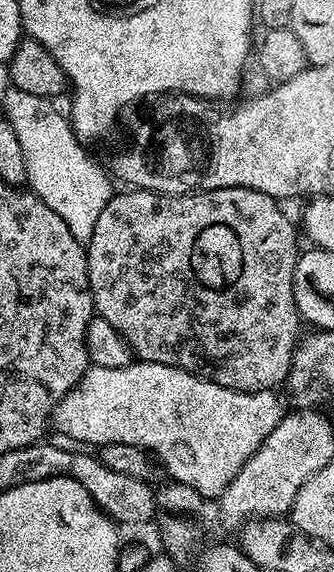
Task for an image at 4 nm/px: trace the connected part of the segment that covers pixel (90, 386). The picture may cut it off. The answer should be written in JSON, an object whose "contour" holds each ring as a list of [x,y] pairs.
{"contour":[[[136,359],[126,367],[89,367],[81,375],[80,382],[53,409],[51,424],[57,429],[57,434],[78,439],[85,446],[130,443],[146,449],[158,461],[160,457],[173,482],[188,484],[203,497],[216,499],[226,491],[234,475],[242,471],[258,447],[262,447],[266,435],[278,427],[282,408],[276,395],[271,389],[257,393],[227,389],[178,367]]]}

